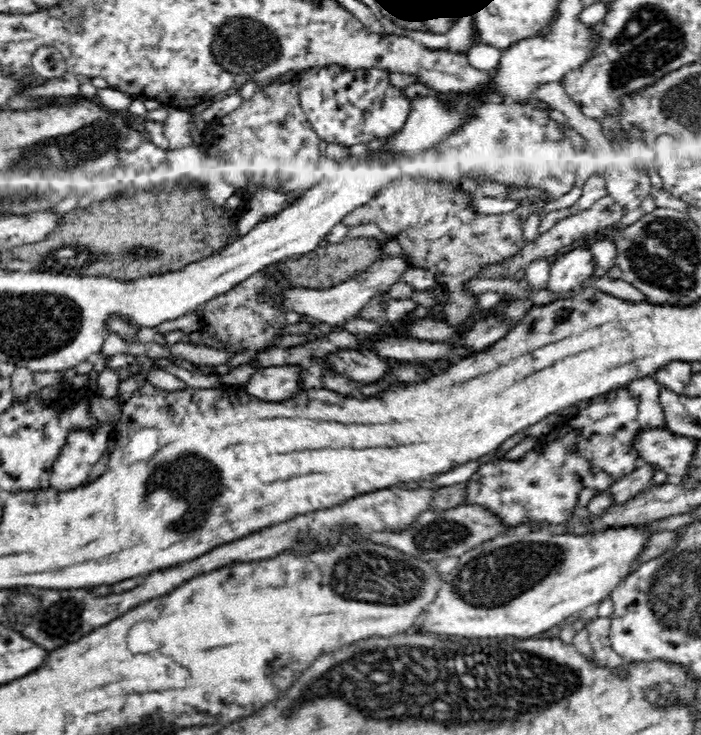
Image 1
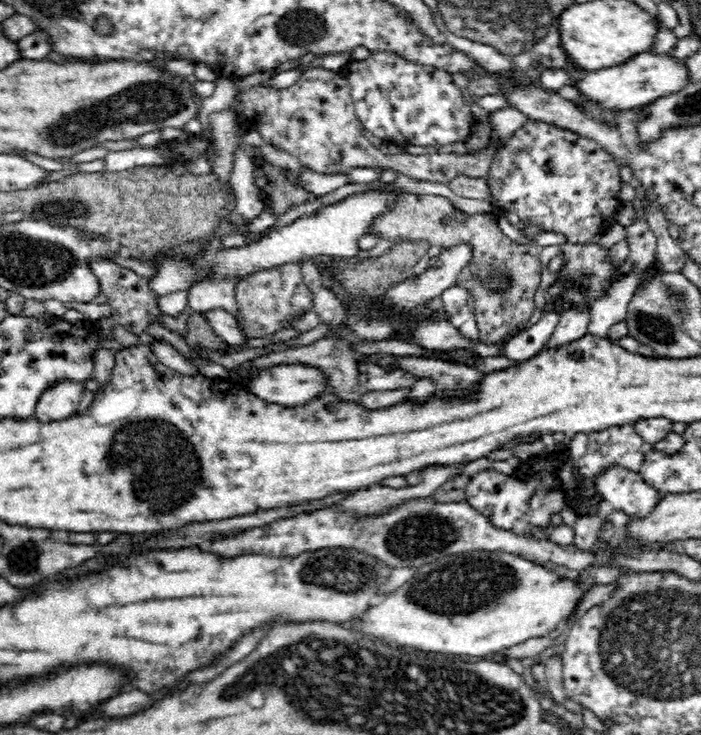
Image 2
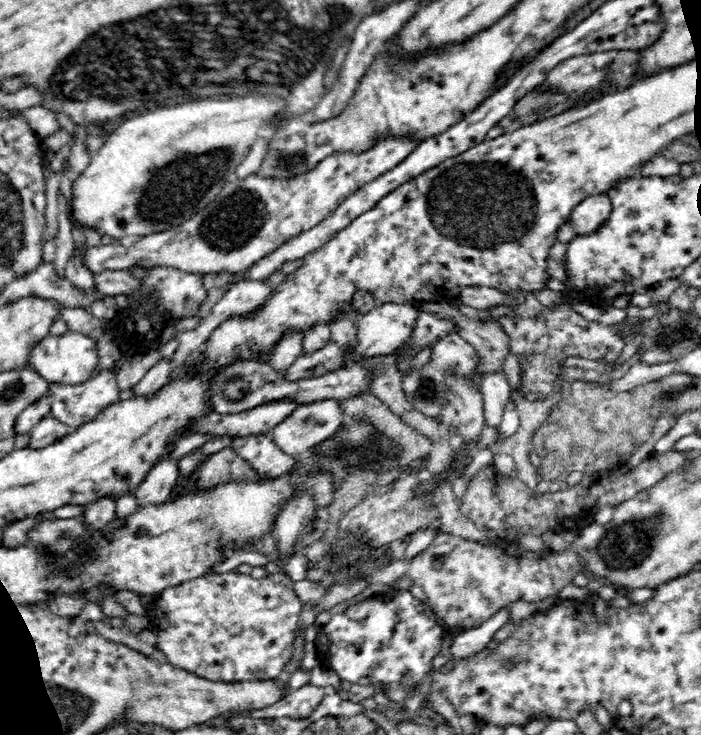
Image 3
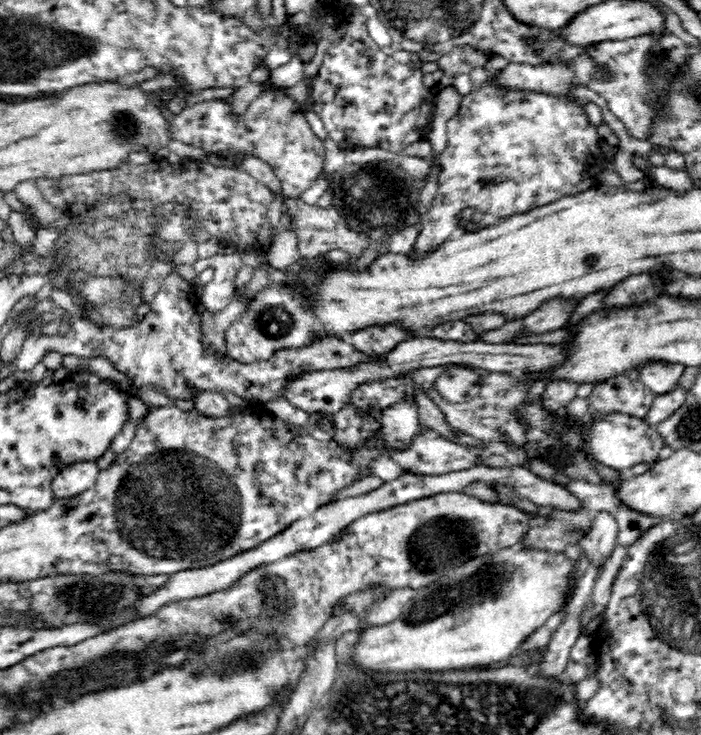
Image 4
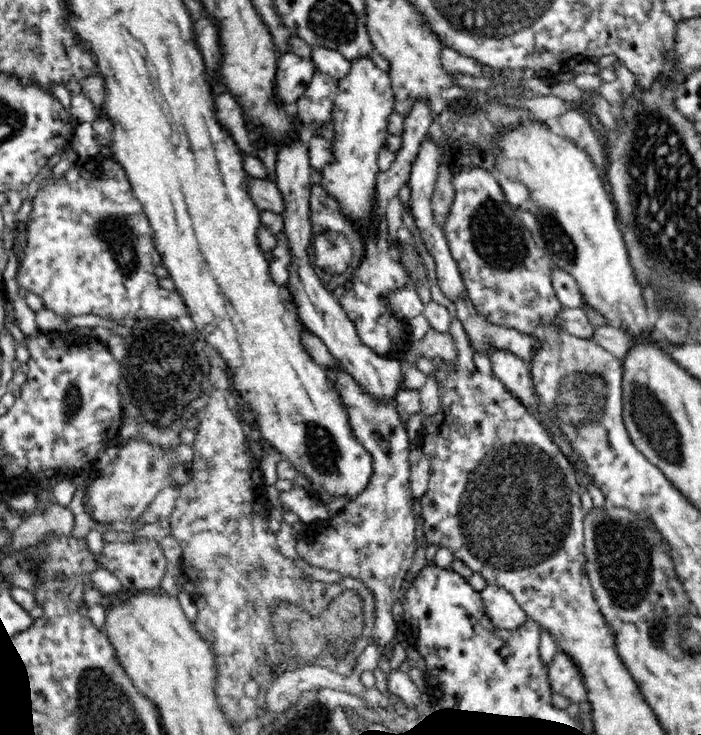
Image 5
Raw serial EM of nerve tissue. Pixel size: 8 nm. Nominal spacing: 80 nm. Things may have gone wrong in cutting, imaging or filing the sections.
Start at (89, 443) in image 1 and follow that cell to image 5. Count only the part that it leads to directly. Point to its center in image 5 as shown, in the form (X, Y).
(505, 612)

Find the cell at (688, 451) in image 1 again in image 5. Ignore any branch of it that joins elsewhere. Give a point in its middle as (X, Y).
(366, 98)

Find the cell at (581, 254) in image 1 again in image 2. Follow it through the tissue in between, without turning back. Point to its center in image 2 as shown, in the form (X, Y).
(572, 324)

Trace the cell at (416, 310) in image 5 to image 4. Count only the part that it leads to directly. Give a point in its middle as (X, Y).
(400, 423)

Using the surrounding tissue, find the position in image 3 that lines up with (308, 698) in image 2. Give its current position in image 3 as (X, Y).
(271, 26)

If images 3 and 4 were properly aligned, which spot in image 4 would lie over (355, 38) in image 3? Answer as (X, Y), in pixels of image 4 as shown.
(286, 711)

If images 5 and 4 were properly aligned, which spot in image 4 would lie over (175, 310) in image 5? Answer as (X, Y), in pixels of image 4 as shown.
(433, 227)

